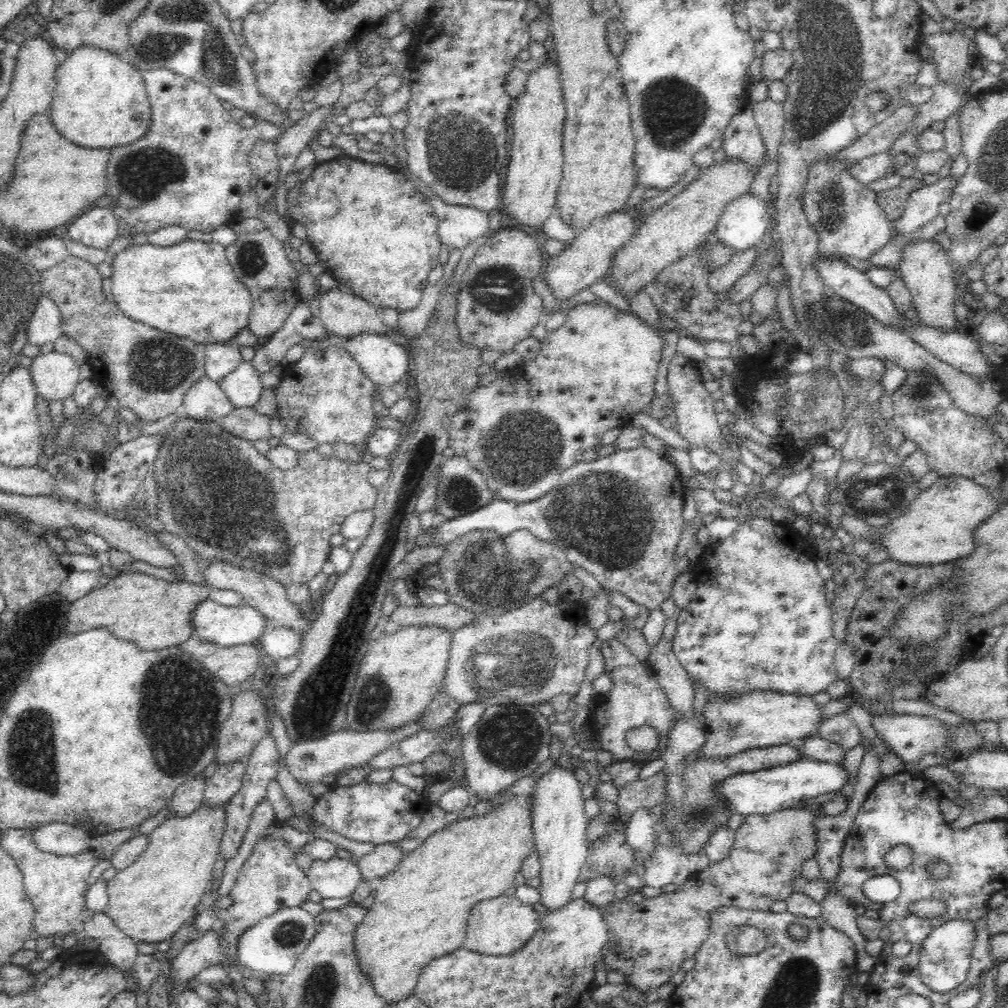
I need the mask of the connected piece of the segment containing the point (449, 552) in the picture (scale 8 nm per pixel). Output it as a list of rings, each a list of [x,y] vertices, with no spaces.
[[[526,529],[514,530],[514,532],[511,532],[506,536],[502,536],[501,534],[498,534],[492,530],[471,530],[466,534],[462,534],[462,536],[458,536],[458,538],[454,538],[452,542],[447,543],[445,545],[445,551],[437,563],[439,568],[438,574],[440,574],[445,580],[449,602],[456,603],[458,606],[468,608],[474,612],[482,611],[488,615],[494,616],[504,614],[504,612],[508,612],[509,610],[525,605],[531,598],[542,595],[542,593],[549,588],[549,586],[558,586],[558,584],[560,584],[560,582],[562,582],[562,580],[565,578],[565,575],[568,573],[573,573],[573,564],[566,558],[566,553],[564,553],[560,547],[557,547],[555,544],[550,542],[538,540],[538,538],[530,534],[529,530]]]

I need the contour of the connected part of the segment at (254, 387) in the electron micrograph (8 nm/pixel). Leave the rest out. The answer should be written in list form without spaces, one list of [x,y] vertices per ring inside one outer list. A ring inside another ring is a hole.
[[[245,361],[240,362],[218,384],[235,408],[253,407],[260,400],[260,394],[264,390],[260,373],[252,367],[251,362]]]

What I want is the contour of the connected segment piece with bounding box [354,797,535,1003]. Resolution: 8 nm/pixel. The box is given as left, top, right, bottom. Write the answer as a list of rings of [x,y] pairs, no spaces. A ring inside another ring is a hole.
[[[512,797],[509,801],[504,801],[501,805],[494,807],[493,810],[490,810],[489,813],[485,815],[473,815],[468,818],[460,815],[459,819],[451,822],[448,826],[442,828],[442,830],[437,830],[430,838],[426,838],[426,842],[421,846],[418,846],[418,848],[412,850],[410,853],[406,853],[405,856],[402,857],[403,862],[401,866],[398,866],[398,868],[394,870],[394,873],[377,879],[373,891],[375,895],[374,904],[370,906],[365,914],[365,918],[356,926],[356,930],[354,930],[354,953],[356,953],[356,961],[358,961],[362,972],[369,976],[369,980],[373,983],[376,994],[388,1003],[393,1003],[412,995],[414,988],[418,984],[418,978],[420,978],[422,970],[425,970],[430,961],[463,946],[468,925],[467,918],[472,908],[478,902],[490,898],[497,898],[503,896],[502,894],[512,892],[513,883],[515,877],[519,874],[522,862],[533,852],[534,847],[530,802],[520,804],[516,797]]]

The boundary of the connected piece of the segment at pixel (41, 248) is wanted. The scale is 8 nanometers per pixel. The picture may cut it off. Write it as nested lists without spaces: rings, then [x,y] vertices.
[[[62,236],[44,238],[30,244],[32,246],[26,248],[26,254],[38,272],[58,264],[69,255]]]

